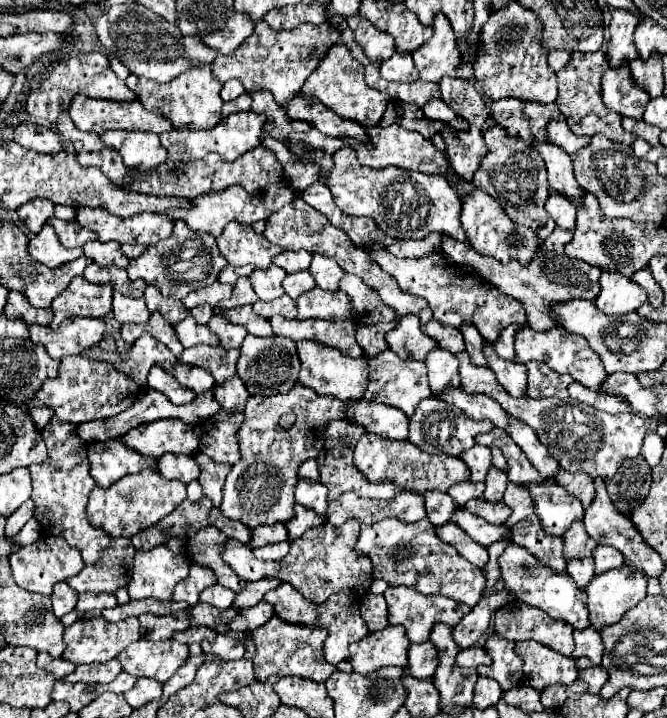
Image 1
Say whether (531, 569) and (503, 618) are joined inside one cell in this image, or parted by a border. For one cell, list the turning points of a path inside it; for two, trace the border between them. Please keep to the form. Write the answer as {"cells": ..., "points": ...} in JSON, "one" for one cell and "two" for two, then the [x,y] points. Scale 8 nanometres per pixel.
{"cells":"two","points":[[515,601],[516,603],[522,602],[526,605],[537,607],[545,611],[552,619],[566,621],[575,630]]}

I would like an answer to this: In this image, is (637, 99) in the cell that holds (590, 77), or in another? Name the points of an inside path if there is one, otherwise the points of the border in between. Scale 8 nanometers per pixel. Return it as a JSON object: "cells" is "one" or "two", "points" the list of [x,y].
{"cells":"two","points":[[609,68],[601,80],[602,101],[608,109],[623,116]]}

